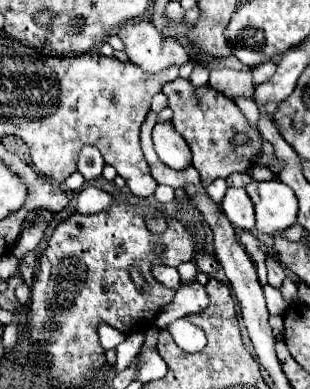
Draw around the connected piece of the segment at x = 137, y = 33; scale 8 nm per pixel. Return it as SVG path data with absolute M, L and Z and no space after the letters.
M149 20L127 22L119 30L119 38L125 44L129 60L143 72L157 74L169 66L181 68L189 62L185 48L173 38L163 38Z

